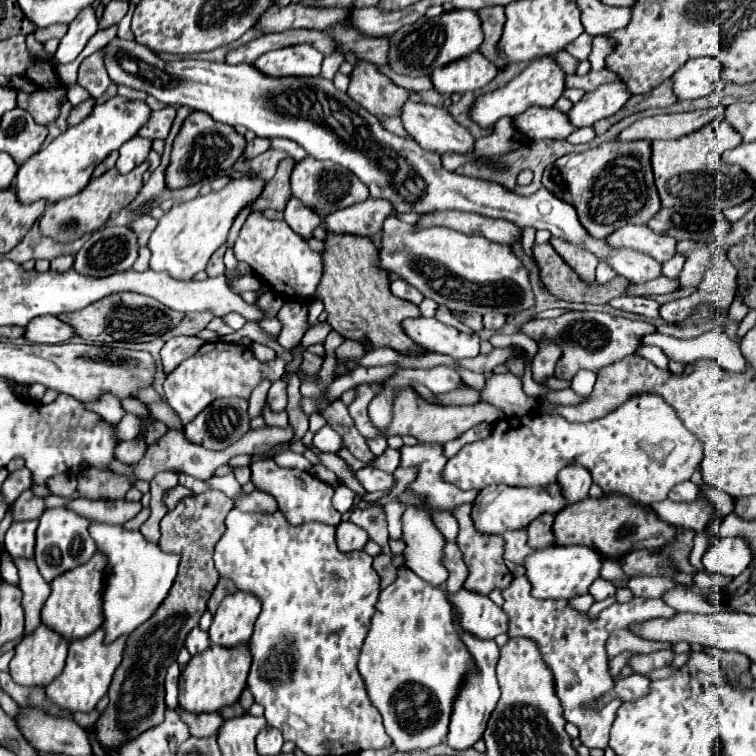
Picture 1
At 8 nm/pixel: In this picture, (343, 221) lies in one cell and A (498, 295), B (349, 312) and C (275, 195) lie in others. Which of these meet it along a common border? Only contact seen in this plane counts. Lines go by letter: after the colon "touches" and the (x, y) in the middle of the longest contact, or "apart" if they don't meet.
A: touches (385, 219)
B: touches (349, 234)
C: apart

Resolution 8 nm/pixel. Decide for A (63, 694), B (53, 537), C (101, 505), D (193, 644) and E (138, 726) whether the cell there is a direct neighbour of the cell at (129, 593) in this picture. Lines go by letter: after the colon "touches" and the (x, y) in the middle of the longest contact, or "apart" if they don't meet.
A: touches (114, 640)
B: touches (91, 536)
C: touches (107, 523)
D: apart
E: touches (167, 593)

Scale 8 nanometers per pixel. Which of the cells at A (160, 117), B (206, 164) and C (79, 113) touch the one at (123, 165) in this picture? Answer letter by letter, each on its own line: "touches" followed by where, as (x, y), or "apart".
A: touches (145, 137)
B: apart
C: apart

